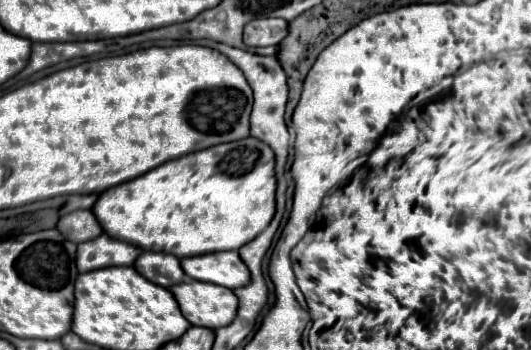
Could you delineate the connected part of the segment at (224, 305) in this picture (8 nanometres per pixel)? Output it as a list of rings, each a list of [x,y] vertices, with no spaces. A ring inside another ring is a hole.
[[[185,280],[173,286],[171,292],[183,316],[193,326],[217,330],[227,326],[231,320],[235,320],[237,296],[229,288],[209,282]]]

